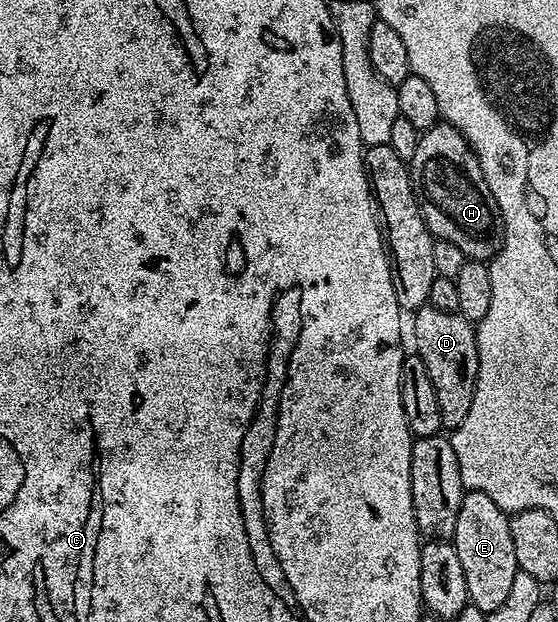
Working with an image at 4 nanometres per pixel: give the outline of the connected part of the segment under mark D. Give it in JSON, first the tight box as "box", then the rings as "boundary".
{"box":[413,306,478,429],"boundary":[[[424,306],[413,312],[414,347],[413,350],[424,361],[428,368],[428,377],[432,377],[432,385],[436,389],[436,401],[440,401],[440,417],[443,428],[453,429],[468,417],[468,409],[472,409],[472,397],[476,393],[476,377],[478,376],[478,336],[475,324],[467,321],[463,315],[453,311],[441,311],[432,306]]]}

